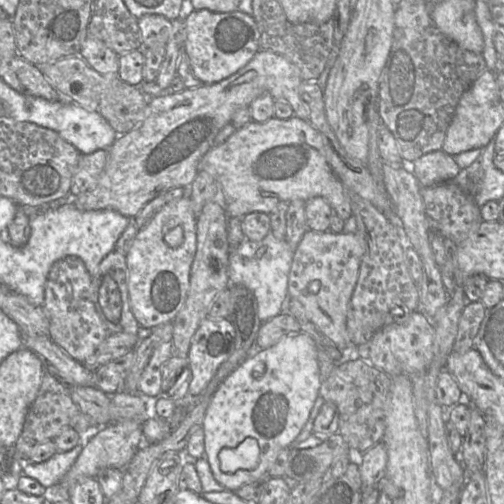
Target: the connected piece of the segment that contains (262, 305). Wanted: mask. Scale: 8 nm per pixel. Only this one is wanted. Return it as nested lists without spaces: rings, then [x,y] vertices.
[[[269,232],[261,241],[244,239],[230,251],[228,277],[231,284],[240,284],[248,288],[257,301],[258,316],[261,323],[277,316],[286,309],[288,294],[288,278],[294,251],[283,239],[277,239]]]

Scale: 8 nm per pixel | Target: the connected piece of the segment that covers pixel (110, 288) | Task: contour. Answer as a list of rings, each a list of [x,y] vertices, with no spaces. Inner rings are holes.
[[[115,250],[102,259],[96,274],[92,277],[91,300],[108,333],[128,333],[132,335],[138,333],[139,324],[130,308],[127,277],[126,257]]]

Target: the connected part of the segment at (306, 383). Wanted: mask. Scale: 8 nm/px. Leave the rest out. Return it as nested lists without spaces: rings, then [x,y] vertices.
[[[289,334],[271,347],[254,349],[217,387],[201,424],[204,433],[203,457],[215,480],[226,490],[234,492],[243,485],[270,477],[269,466],[278,452],[290,445],[301,432],[319,396],[321,384],[318,347],[309,334]]]

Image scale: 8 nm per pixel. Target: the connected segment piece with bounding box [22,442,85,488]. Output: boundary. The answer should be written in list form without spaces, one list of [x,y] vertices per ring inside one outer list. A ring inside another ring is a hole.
[[[78,443],[66,452],[57,451],[51,458],[41,463],[25,462],[22,466],[22,473],[36,479],[45,488],[55,487],[76,461],[84,443]]]

